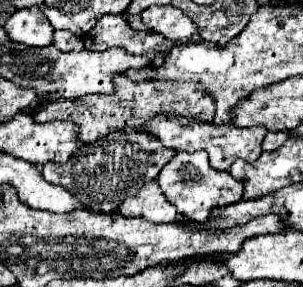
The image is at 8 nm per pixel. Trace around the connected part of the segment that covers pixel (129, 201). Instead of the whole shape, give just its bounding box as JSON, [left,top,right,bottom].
[119,181,179,223]

